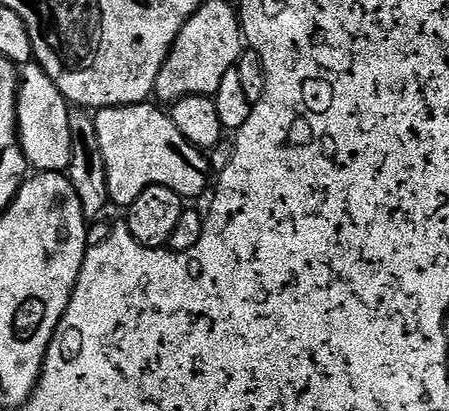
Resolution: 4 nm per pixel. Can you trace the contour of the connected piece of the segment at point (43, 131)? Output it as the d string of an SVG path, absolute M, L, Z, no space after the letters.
M37 62L26 63L20 68L17 89L17 138L25 155L25 162L34 172L68 172L71 161L70 110L70 104L63 97L63 93L59 93L55 81L47 77L47 73Z

